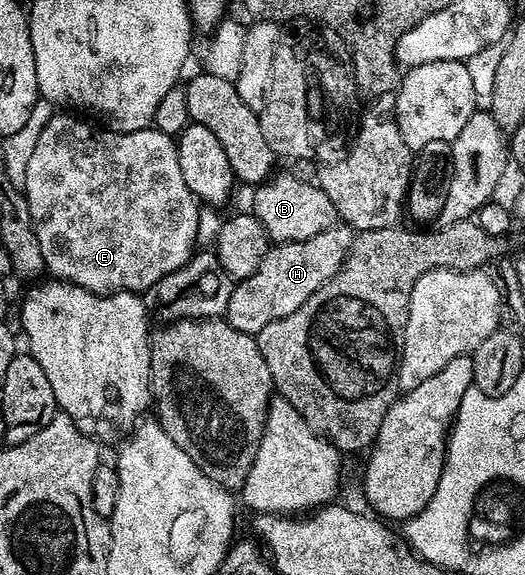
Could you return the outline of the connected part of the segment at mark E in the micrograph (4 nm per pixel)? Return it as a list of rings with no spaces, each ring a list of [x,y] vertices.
[[[55,113],[51,120],[41,129],[41,137],[37,137],[37,145],[29,160],[29,166],[25,169],[25,185],[22,192],[27,196],[29,213],[33,217],[33,225],[37,233],[37,242],[41,245],[41,257],[43,266],[54,278],[77,285],[86,291],[92,291],[98,295],[115,295],[118,291],[134,291],[142,293],[147,291],[161,277],[181,269],[188,263],[197,247],[199,238],[199,213],[200,200],[185,185],[185,176],[181,174],[181,161],[177,157],[178,142],[172,136],[161,133],[154,125],[140,131],[113,131],[106,126],[94,127],[91,123],[82,123],[75,113]]]

